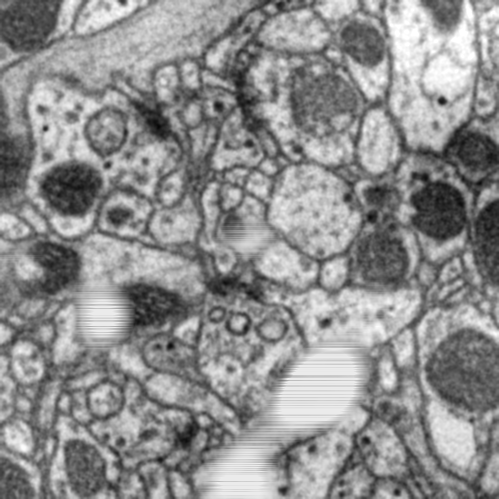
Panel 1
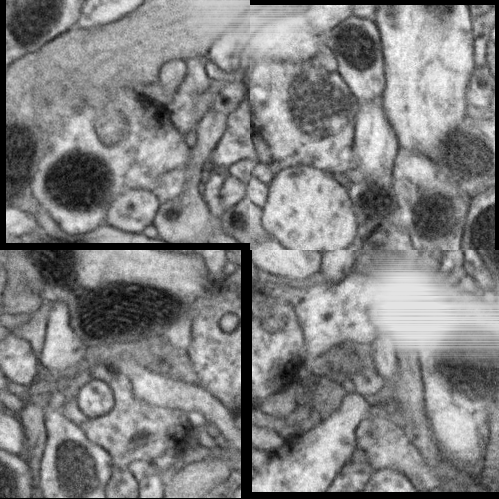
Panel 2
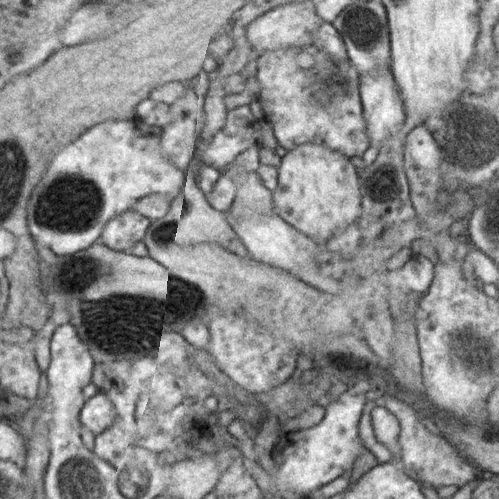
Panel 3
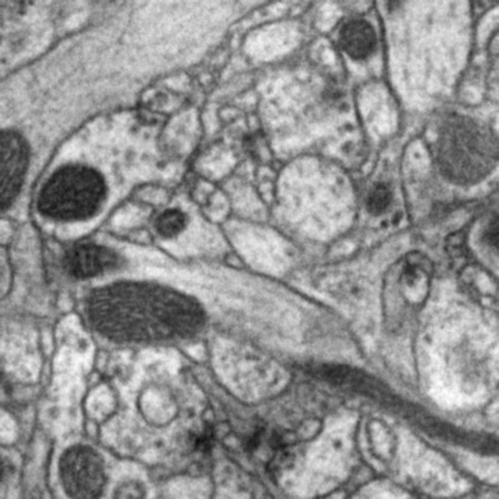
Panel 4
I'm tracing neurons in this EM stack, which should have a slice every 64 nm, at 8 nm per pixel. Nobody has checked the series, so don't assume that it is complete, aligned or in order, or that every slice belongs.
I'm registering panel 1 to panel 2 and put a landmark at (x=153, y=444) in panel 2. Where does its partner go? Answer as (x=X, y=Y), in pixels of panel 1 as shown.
(x=162, y=445)

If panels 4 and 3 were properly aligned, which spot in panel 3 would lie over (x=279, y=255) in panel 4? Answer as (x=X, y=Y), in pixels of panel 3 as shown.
(x=283, y=242)

